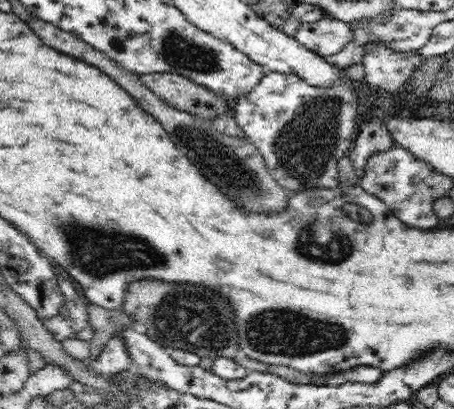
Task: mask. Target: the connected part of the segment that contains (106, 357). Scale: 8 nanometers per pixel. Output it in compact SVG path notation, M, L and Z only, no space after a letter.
M115 336L105 344L99 358L87 360L87 362L87 367L106 377L111 377L111 374L129 370L130 368L130 356L124 340Z

